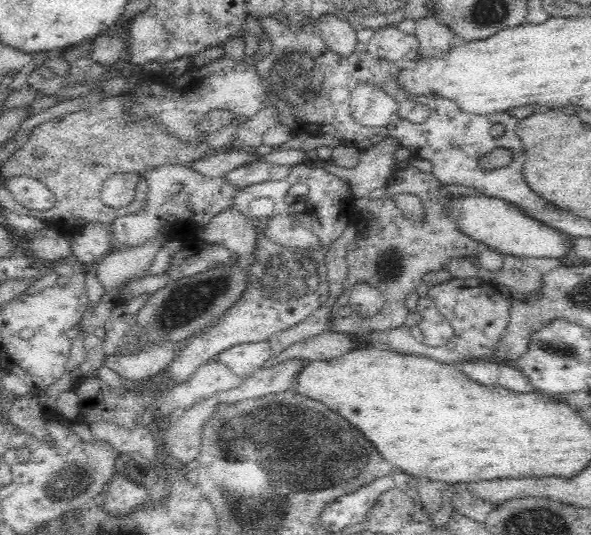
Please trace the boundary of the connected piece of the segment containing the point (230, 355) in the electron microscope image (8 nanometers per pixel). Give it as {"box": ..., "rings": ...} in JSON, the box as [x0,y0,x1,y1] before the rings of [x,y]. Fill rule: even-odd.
{"box":[212,340,271,380],"rings":[[[266,340],[237,344],[236,346],[227,348],[222,354],[214,356],[212,360],[220,361],[236,377],[244,380],[260,369],[271,356],[270,343]]]}

